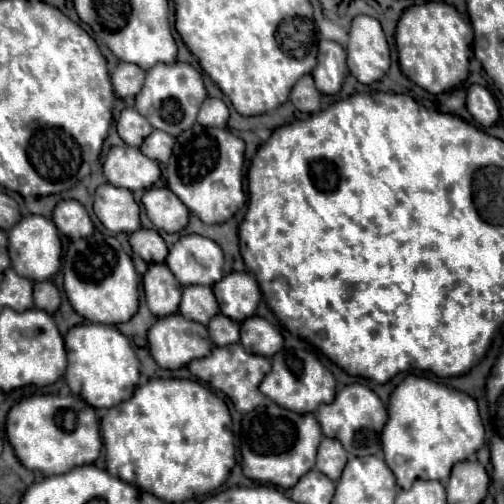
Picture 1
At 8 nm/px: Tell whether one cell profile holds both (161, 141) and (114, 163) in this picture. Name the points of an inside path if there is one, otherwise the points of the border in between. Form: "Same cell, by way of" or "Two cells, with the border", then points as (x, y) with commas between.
Two cells, with the border (140, 148), (143, 154), (146, 154), (149, 158), (151, 158), (151, 160), (156, 160), (162, 166)

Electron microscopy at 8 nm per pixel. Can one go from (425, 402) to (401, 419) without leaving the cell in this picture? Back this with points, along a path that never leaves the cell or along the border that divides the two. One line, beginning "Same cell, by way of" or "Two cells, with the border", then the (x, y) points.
Same cell, by way of (411, 401)

